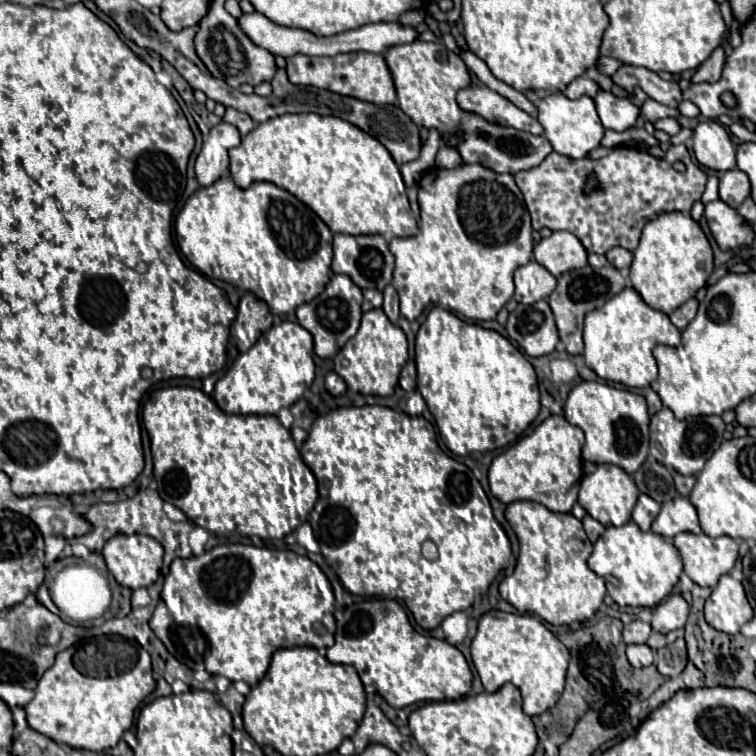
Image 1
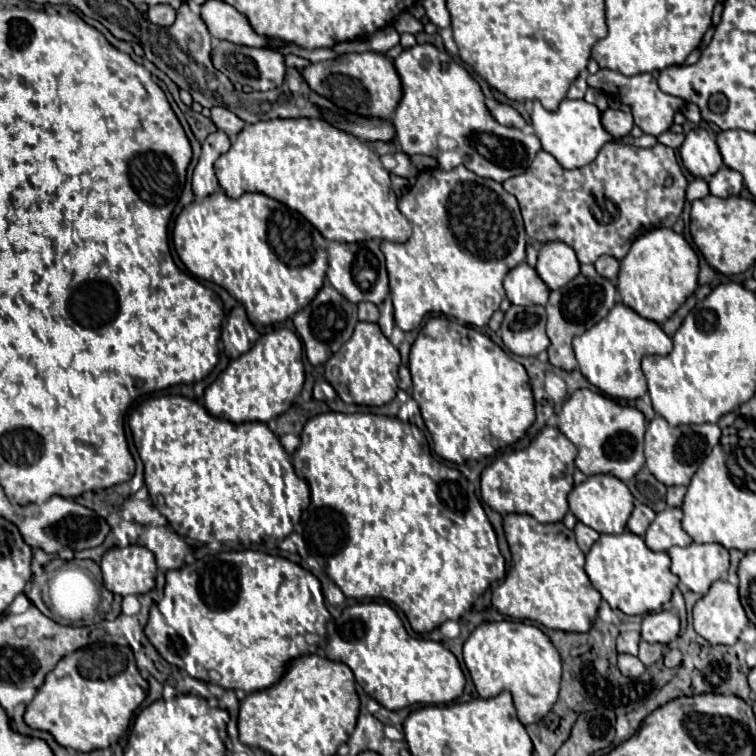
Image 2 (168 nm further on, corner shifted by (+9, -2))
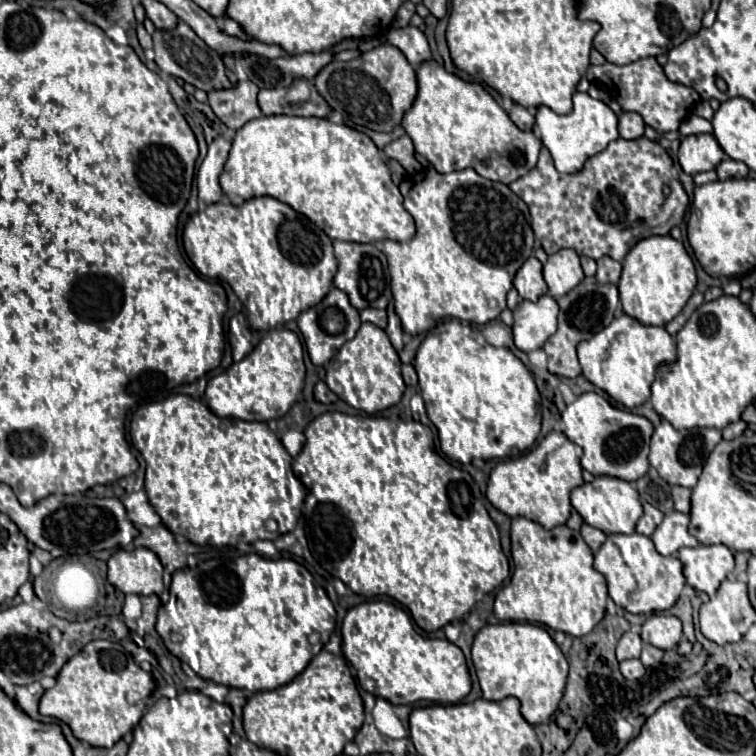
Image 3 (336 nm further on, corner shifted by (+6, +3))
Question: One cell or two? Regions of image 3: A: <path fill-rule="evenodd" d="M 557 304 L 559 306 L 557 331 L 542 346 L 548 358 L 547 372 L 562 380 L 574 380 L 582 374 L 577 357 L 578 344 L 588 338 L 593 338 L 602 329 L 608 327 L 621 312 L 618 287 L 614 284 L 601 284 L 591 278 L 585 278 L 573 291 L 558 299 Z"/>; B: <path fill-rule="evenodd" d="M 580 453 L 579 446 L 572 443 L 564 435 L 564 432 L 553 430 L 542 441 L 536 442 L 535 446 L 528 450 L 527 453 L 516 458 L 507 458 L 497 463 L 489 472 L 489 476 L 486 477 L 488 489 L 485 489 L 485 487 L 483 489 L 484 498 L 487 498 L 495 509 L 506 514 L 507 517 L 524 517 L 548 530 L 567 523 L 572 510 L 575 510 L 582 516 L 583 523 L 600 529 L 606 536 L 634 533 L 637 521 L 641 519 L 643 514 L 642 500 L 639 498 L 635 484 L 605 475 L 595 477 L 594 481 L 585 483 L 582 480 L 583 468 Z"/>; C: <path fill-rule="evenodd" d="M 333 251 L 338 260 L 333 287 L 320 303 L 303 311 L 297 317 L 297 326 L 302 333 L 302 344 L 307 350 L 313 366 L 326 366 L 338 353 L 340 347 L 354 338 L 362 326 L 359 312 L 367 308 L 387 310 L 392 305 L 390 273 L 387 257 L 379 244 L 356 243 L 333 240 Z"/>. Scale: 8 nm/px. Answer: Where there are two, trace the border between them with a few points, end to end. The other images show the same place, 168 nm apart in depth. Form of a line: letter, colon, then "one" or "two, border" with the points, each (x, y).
A: one
B: two, border (584, 483), (576, 486), (569, 494), (569, 501), (573, 509)
C: two, border (333, 286), (337, 287), (346, 296), (349, 303), (358, 312)

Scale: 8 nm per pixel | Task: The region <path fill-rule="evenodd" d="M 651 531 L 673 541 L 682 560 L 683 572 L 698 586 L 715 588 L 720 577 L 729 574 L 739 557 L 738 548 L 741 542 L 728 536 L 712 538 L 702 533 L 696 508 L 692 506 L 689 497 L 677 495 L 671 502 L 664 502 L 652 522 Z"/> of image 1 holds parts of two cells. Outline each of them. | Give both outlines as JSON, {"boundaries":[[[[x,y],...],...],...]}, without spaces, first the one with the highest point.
{"boundaries":[[[[680,495],[661,505],[659,514],[652,522],[651,531],[671,540],[681,532],[702,533],[696,508],[692,506],[689,497]]],[[[681,532],[672,539],[674,546],[678,549],[680,559],[682,560],[683,572],[698,586],[715,588],[720,577],[729,574],[739,557],[739,545],[741,542],[729,538],[728,536],[719,536],[712,538],[707,534],[692,534],[690,532]]]]}

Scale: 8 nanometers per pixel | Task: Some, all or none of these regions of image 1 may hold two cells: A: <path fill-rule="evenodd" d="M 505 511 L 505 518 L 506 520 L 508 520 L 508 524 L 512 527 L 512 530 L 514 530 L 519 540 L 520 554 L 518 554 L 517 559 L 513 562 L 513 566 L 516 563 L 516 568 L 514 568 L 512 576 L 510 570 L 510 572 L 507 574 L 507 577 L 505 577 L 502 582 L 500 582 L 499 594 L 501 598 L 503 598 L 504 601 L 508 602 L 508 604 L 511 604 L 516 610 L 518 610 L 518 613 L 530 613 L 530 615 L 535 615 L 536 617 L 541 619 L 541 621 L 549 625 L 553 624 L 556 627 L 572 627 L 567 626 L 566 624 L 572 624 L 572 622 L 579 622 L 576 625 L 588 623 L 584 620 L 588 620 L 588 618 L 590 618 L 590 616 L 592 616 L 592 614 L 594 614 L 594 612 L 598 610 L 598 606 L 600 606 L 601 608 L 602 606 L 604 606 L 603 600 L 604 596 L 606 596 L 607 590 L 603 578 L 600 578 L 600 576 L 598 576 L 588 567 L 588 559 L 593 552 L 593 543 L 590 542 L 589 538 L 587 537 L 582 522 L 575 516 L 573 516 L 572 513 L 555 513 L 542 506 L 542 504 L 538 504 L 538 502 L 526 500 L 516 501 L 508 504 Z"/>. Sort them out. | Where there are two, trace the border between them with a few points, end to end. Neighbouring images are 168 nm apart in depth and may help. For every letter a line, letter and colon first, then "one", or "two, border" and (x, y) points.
A: one

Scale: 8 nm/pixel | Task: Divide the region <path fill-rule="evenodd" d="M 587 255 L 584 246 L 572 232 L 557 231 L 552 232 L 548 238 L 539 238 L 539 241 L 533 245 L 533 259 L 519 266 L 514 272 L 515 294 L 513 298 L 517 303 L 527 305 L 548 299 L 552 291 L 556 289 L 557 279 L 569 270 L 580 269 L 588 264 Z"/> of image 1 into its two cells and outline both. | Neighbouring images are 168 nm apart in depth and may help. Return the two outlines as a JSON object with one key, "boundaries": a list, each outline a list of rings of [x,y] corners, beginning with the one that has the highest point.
{"boundaries":[[[[567,231],[552,232],[533,245],[533,259],[557,279],[569,270],[586,266],[587,255],[580,240]]],[[[530,259],[527,264],[519,266],[514,272],[513,281],[513,298],[517,303],[527,305],[548,299],[557,286],[557,278],[549,274],[536,259]]]]}

